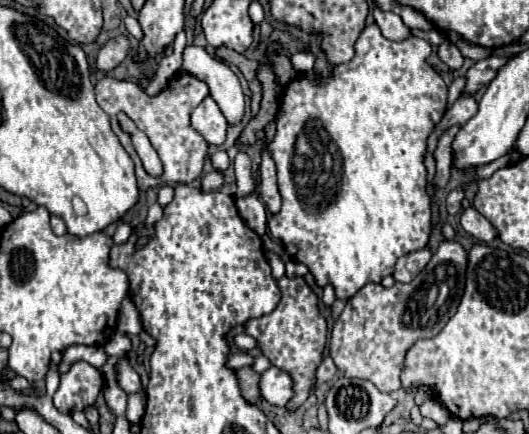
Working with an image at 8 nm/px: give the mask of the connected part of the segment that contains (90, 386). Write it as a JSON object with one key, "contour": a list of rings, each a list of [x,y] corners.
{"contour":[[[75,362],[67,374],[61,376],[61,384],[53,398],[57,398],[57,410],[69,412],[73,408],[83,410],[93,404],[103,388],[103,378],[97,368],[87,362]]]}

